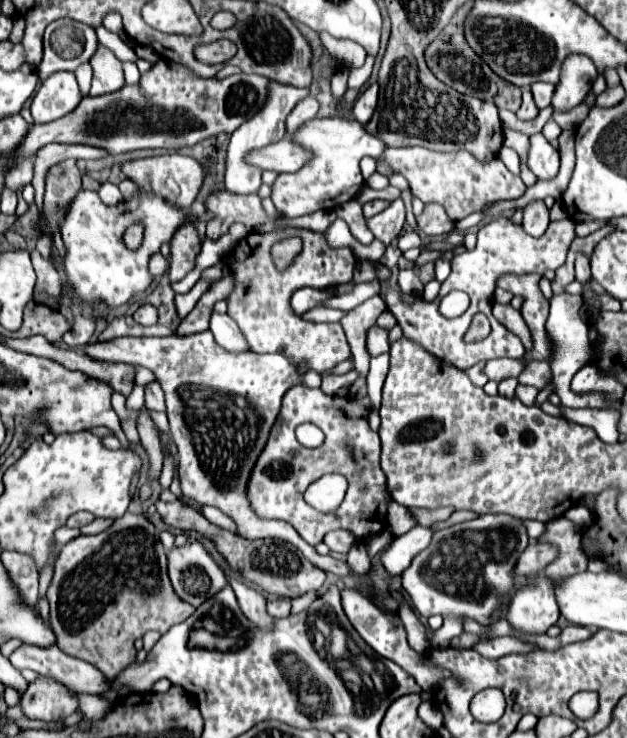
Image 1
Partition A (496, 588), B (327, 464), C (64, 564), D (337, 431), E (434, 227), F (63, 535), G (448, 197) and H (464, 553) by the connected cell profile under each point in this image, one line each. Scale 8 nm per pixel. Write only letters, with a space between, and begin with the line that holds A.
A H
B D
C
E
F
G

